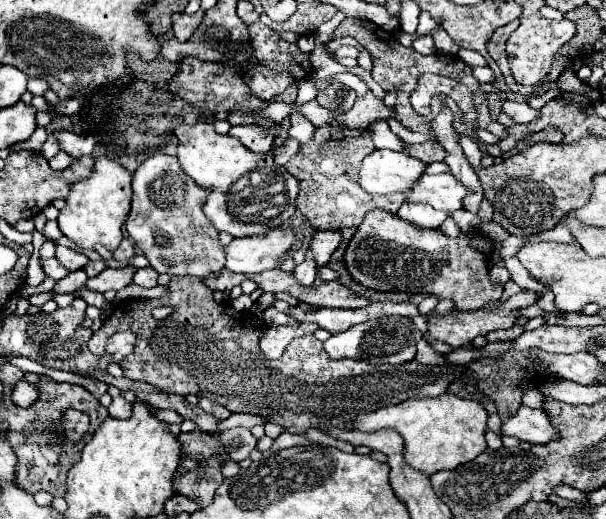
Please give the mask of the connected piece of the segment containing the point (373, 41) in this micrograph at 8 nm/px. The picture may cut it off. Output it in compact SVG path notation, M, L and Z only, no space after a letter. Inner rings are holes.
M343 19L343 23L337 27L335 31L335 39L337 37L355 37L361 47L365 47L371 55L373 55L373 79L385 89L385 91L391 91L393 87L399 89L399 97L397 97L397 103L395 103L395 115L397 119L409 127L411 131L419 131L419 133L429 133L429 127L427 127L427 117L421 117L415 113L415 109L411 107L409 103L409 95L411 91L417 87L417 81L423 73L435 73L435 75L443 75L443 77L451 77L455 81L461 81L465 83L473 97L479 95L479 81L471 75L471 67L465 65L461 59L457 57L451 57L451 55L421 55L417 53L415 49L407 49L403 47L395 35L387 33L387 31L381 31L377 25L373 25L371 21L357 21L357 19ZM469 69L469 79L463 75L463 71Z

